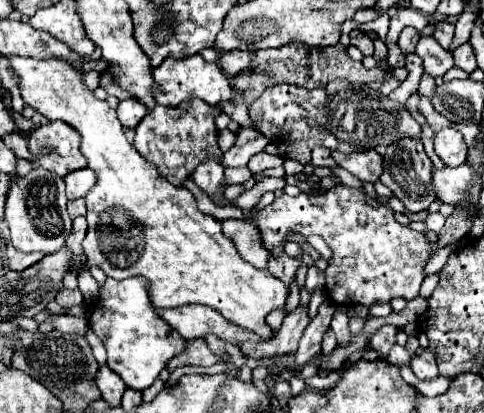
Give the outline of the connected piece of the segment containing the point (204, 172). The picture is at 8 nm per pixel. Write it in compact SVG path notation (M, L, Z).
M203 162L195 172L193 172L193 182L219 206L235 206L235 200L227 202L223 192L225 192L225 176L223 176L223 166L219 162Z

